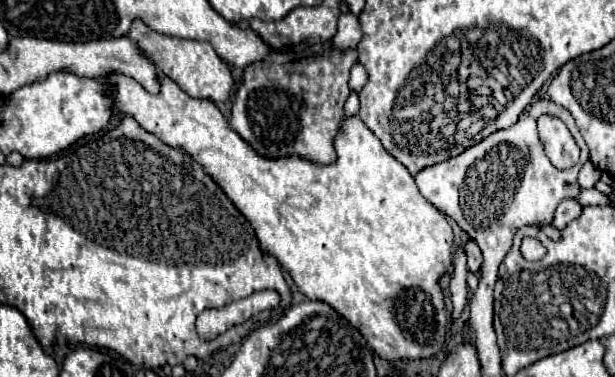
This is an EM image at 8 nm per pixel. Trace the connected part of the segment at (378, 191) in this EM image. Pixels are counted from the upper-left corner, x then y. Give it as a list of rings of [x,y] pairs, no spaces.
[[[108,75],[106,77],[106,83],[112,83],[118,87],[118,93],[114,97],[114,103],[116,103],[116,109],[134,117],[146,131],[154,133],[158,139],[162,139],[166,145],[170,147],[182,147],[186,149],[186,153],[190,153],[204,169],[206,173],[210,173],[214,177],[214,181],[222,187],[222,191],[230,197],[230,201],[236,205],[236,209],[250,221],[250,225],[254,227],[256,231],[256,237],[262,245],[262,249],[266,253],[270,253],[272,257],[278,259],[278,263],[290,273],[290,277],[294,279],[296,287],[300,293],[304,293],[308,299],[316,299],[316,301],[326,301],[330,307],[334,307],[342,317],[346,317],[362,335],[364,339],[368,341],[368,345],[380,355],[380,359],[386,359],[386,361],[404,361],[404,359],[424,359],[424,357],[436,357],[444,343],[446,343],[446,325],[448,325],[448,315],[446,315],[446,303],[444,303],[444,291],[440,287],[440,277],[452,267],[452,241],[454,241],[454,235],[452,235],[452,227],[450,223],[446,221],[446,215],[442,211],[438,211],[430,201],[426,201],[416,183],[414,183],[414,177],[408,173],[408,169],[396,161],[394,157],[390,157],[384,149],[382,149],[382,143],[378,141],[378,137],[374,137],[374,133],[370,129],[366,129],[366,125],[358,119],[358,117],[348,117],[344,119],[340,131],[336,133],[334,137],[334,147],[336,147],[336,153],[338,153],[338,159],[334,165],[328,165],[328,167],[320,167],[320,165],[314,165],[310,161],[304,161],[300,157],[282,157],[282,159],[276,159],[276,161],[270,161],[270,159],[264,159],[260,157],[258,153],[254,153],[254,149],[238,137],[238,133],[234,133],[226,119],[222,117],[222,113],[218,111],[218,107],[212,103],[212,101],[206,101],[206,99],[192,99],[188,97],[170,77],[162,75],[162,85],[160,85],[160,93],[158,95],[150,95],[142,89],[142,85],[138,85],[134,79],[126,77],[126,75]]]

